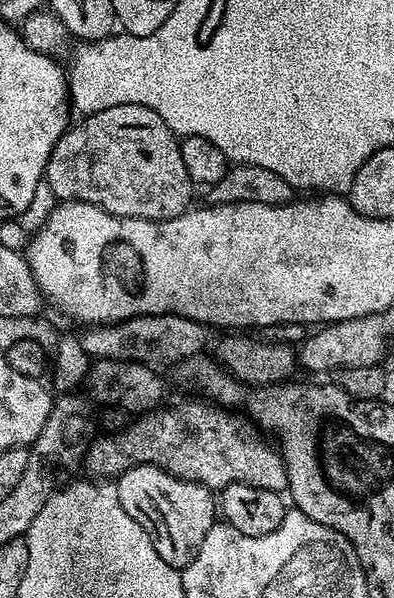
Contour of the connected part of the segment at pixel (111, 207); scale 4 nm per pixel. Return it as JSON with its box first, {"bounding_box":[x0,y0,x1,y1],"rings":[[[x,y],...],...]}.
{"bounding_box":[45,104,193,220],"rings":[[[114,104],[100,112],[92,112],[84,115],[80,124],[72,123],[64,132],[63,137],[53,146],[53,150],[49,154],[47,162],[47,170],[45,173],[45,188],[48,188],[56,197],[56,201],[64,200],[80,200],[86,204],[92,204],[98,208],[104,208],[109,214],[114,216],[124,216],[125,218],[137,218],[138,220],[172,220],[188,211],[192,207],[191,191],[193,185],[189,178],[189,170],[185,170],[185,161],[181,159],[181,150],[179,149],[181,140],[172,132],[170,126],[161,118],[161,114],[157,114],[144,104]]]}

